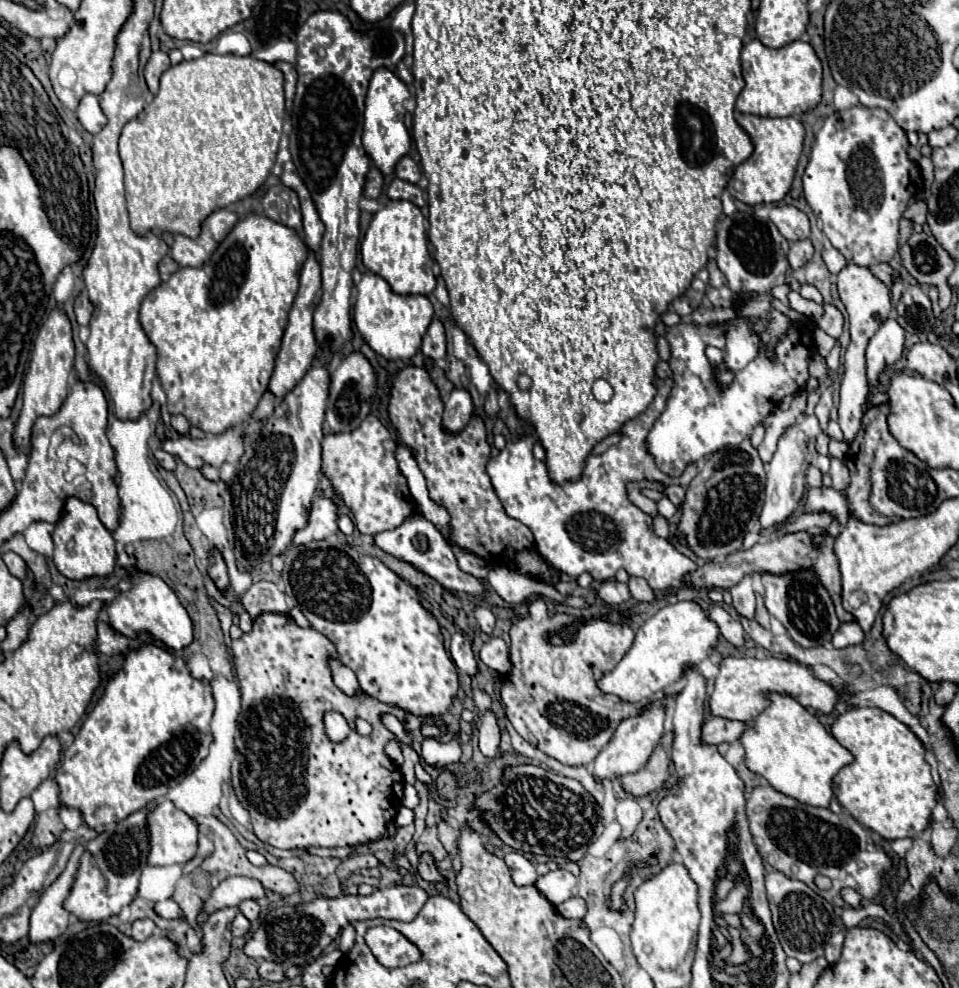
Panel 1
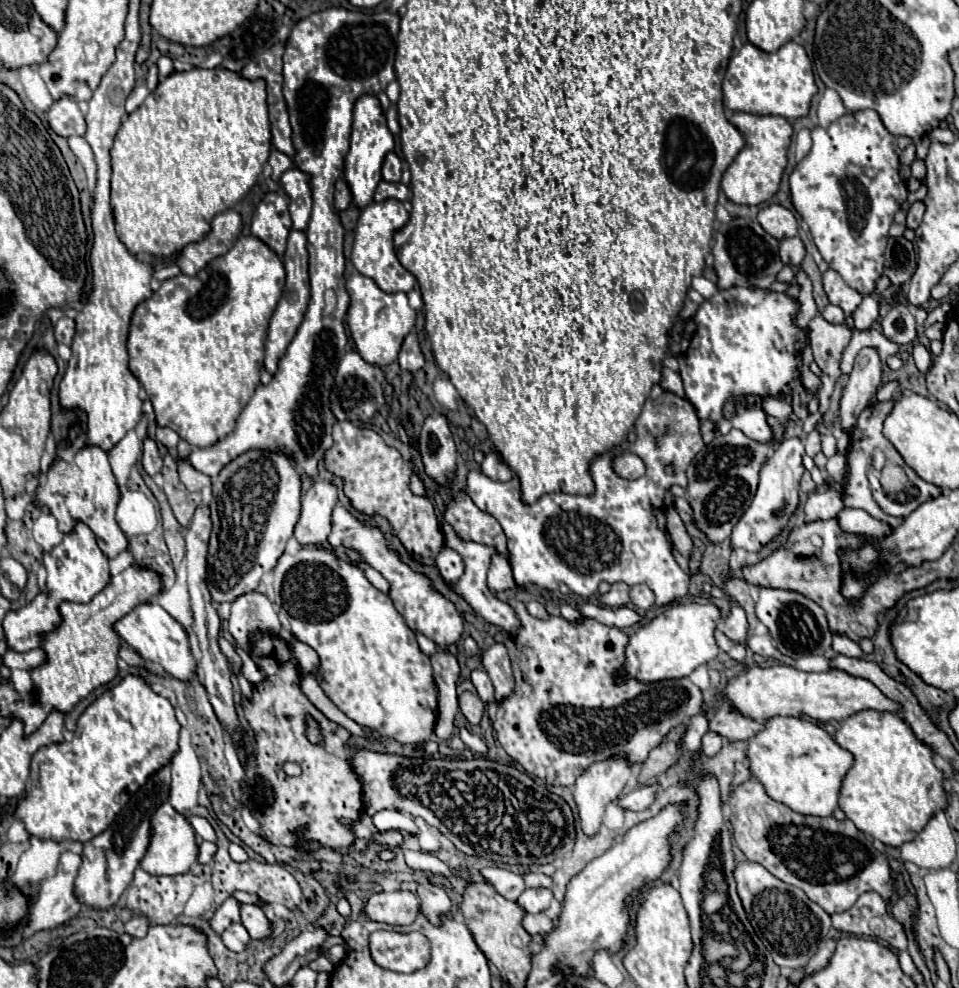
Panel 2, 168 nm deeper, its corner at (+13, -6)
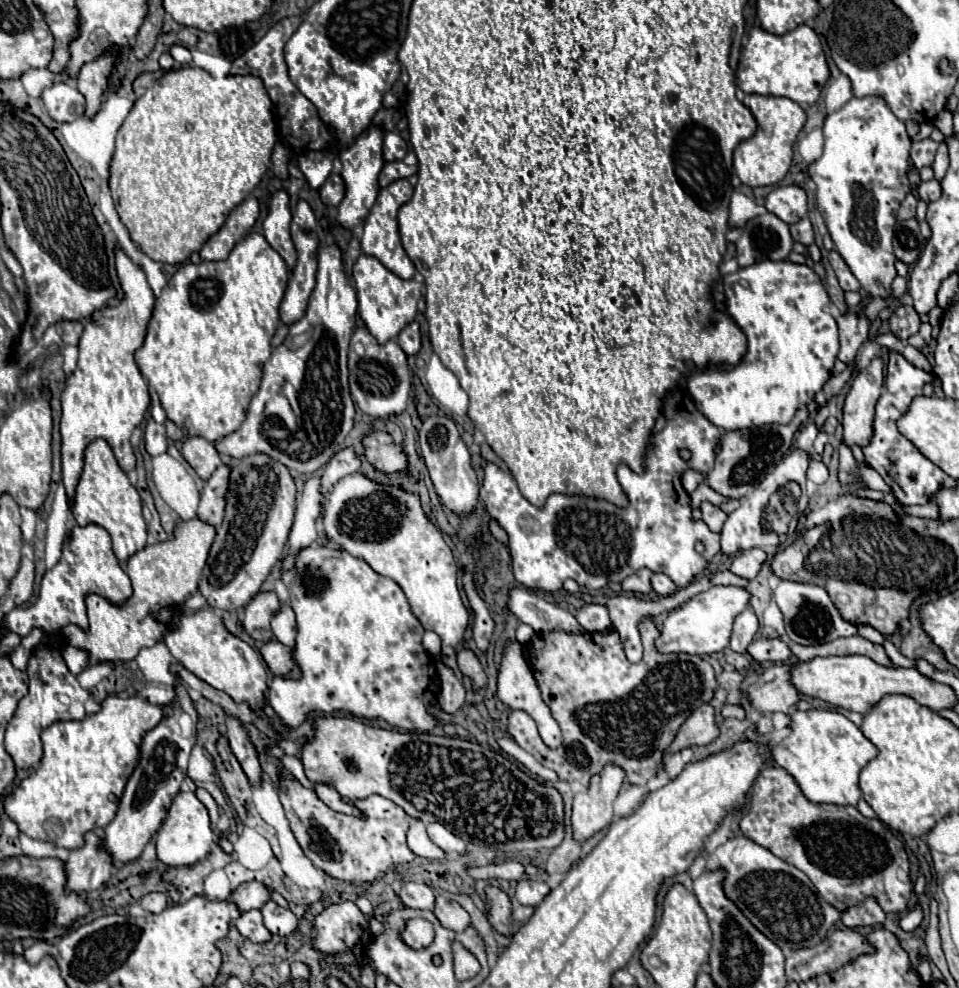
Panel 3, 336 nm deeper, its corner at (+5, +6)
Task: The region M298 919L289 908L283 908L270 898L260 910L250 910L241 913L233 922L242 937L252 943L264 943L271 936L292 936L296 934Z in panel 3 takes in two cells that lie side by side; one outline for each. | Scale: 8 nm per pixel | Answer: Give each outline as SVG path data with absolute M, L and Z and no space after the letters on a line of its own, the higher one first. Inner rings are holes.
M272 898L260 908L260 914L262 914L264 925L270 931L271 936L290 937L292 931L294 934L298 932L299 922L294 913L289 908L277 905Z
M260 910L245 911L232 924L242 937L246 937L252 943L264 943L271 939L271 933L264 925Z

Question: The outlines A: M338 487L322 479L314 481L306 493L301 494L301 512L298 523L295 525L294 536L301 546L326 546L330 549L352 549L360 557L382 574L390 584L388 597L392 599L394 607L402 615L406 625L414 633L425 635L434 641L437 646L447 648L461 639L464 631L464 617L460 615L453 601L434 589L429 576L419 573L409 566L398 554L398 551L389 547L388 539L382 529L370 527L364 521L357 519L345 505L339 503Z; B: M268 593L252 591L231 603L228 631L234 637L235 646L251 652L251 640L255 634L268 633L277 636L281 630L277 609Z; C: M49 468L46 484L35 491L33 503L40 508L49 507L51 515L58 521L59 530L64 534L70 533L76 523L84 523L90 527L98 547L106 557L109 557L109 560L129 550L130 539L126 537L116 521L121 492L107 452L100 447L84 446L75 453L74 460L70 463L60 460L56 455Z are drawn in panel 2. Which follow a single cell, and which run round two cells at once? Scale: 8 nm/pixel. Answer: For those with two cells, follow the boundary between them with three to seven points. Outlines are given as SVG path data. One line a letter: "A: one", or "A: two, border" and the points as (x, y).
A: two, border (338, 501), (331, 511), (330, 529), (326, 537), (327, 544)
B: one
C: one

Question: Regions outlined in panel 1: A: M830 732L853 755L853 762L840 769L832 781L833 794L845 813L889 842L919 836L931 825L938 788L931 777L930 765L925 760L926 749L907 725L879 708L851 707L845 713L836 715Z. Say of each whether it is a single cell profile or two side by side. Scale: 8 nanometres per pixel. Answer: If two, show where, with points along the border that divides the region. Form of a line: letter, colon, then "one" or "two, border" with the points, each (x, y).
A: one

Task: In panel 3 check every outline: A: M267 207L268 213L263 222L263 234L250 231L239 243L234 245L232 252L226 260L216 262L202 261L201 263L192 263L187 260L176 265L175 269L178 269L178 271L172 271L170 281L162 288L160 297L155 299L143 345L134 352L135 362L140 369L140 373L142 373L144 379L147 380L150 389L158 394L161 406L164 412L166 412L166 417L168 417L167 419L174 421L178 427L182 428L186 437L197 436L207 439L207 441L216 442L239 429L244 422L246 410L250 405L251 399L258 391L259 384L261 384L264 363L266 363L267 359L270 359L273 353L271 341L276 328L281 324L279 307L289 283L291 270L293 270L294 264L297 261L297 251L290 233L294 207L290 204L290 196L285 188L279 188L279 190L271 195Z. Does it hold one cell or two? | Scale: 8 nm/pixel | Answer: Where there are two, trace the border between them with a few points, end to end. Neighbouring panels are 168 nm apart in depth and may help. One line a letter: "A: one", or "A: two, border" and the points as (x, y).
A: two, border (263, 234), (265, 240), (290, 270)

